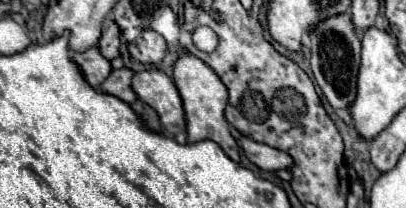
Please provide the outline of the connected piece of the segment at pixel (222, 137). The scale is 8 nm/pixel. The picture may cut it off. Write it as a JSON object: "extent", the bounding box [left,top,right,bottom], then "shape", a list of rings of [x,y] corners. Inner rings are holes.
{"extent":[174,55,240,163],"shape":[[[182,55],[174,65],[174,85],[182,97],[184,113],[186,113],[186,139],[188,143],[196,143],[202,139],[210,139],[222,147],[222,151],[236,163],[240,163],[240,149],[236,139],[230,135],[228,123],[224,119],[224,107],[228,99],[228,91],[222,85],[222,81],[216,77],[216,73],[202,63],[200,59],[192,55]]]}

